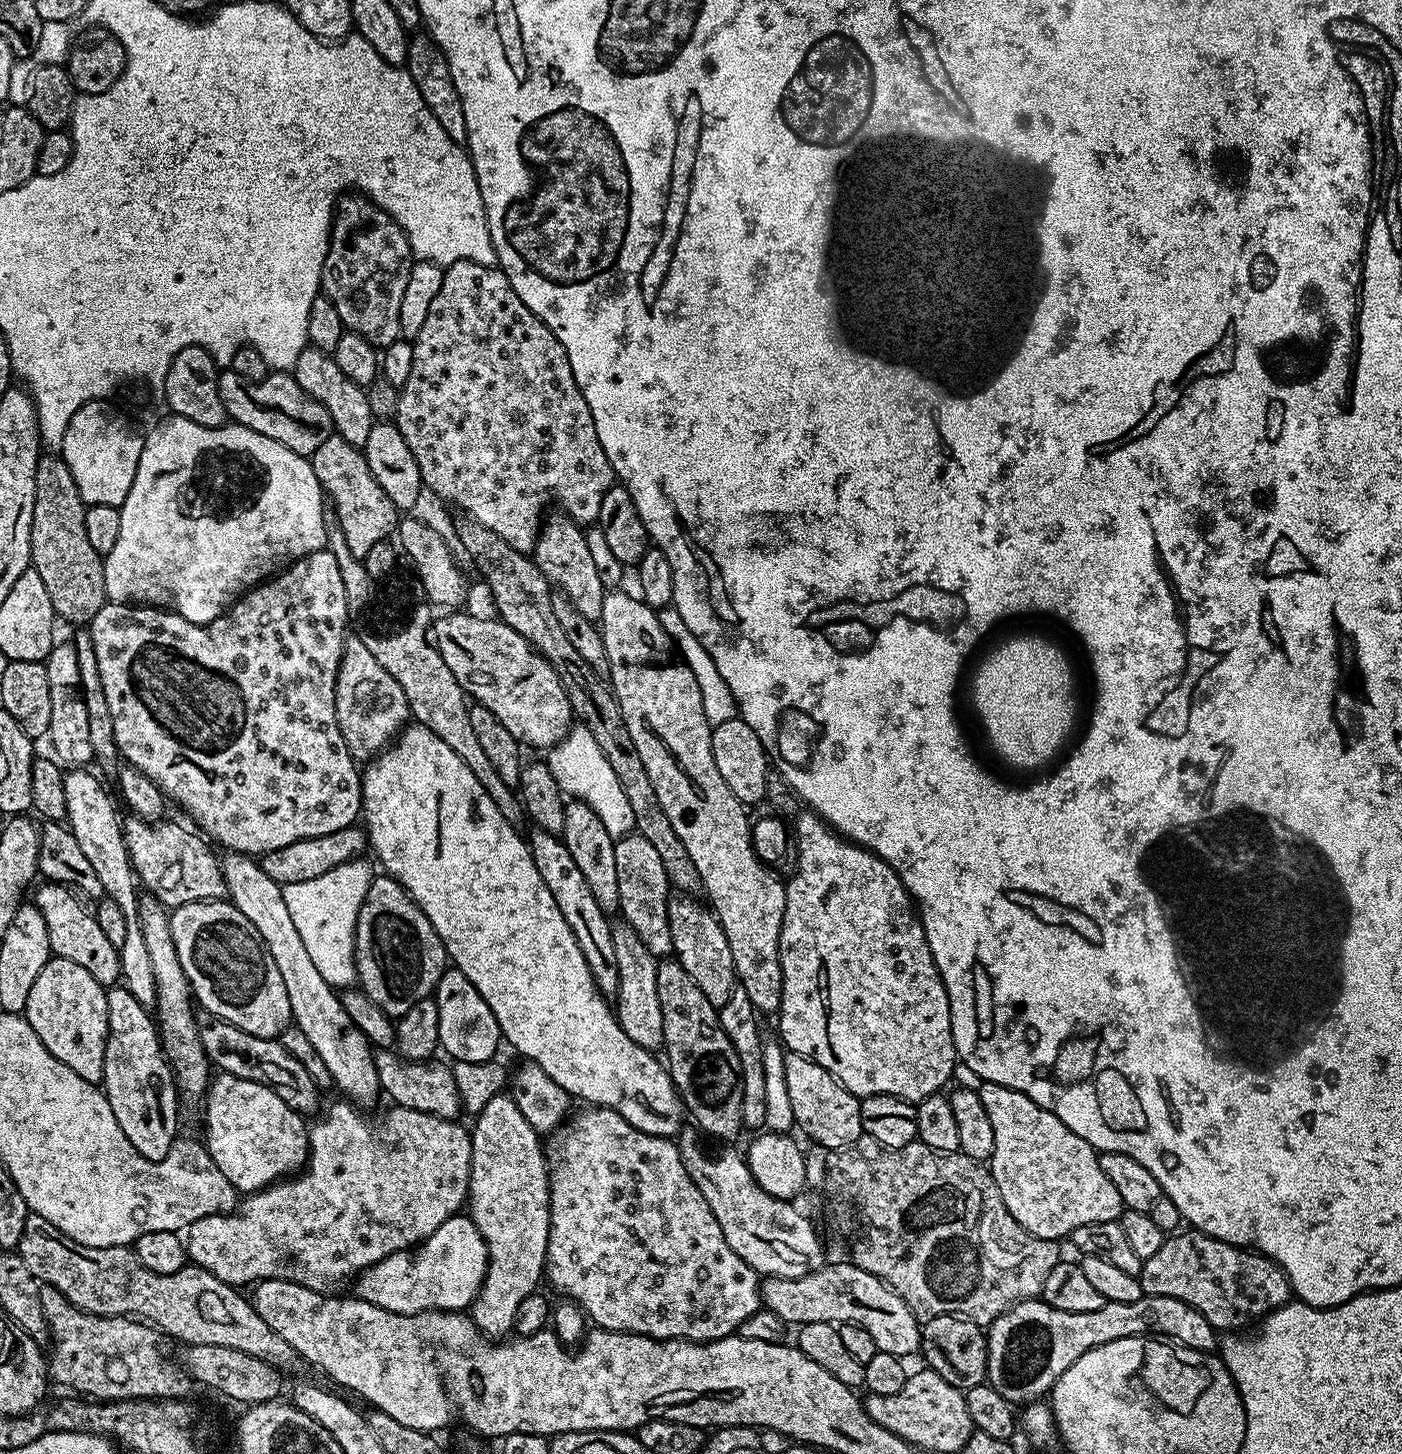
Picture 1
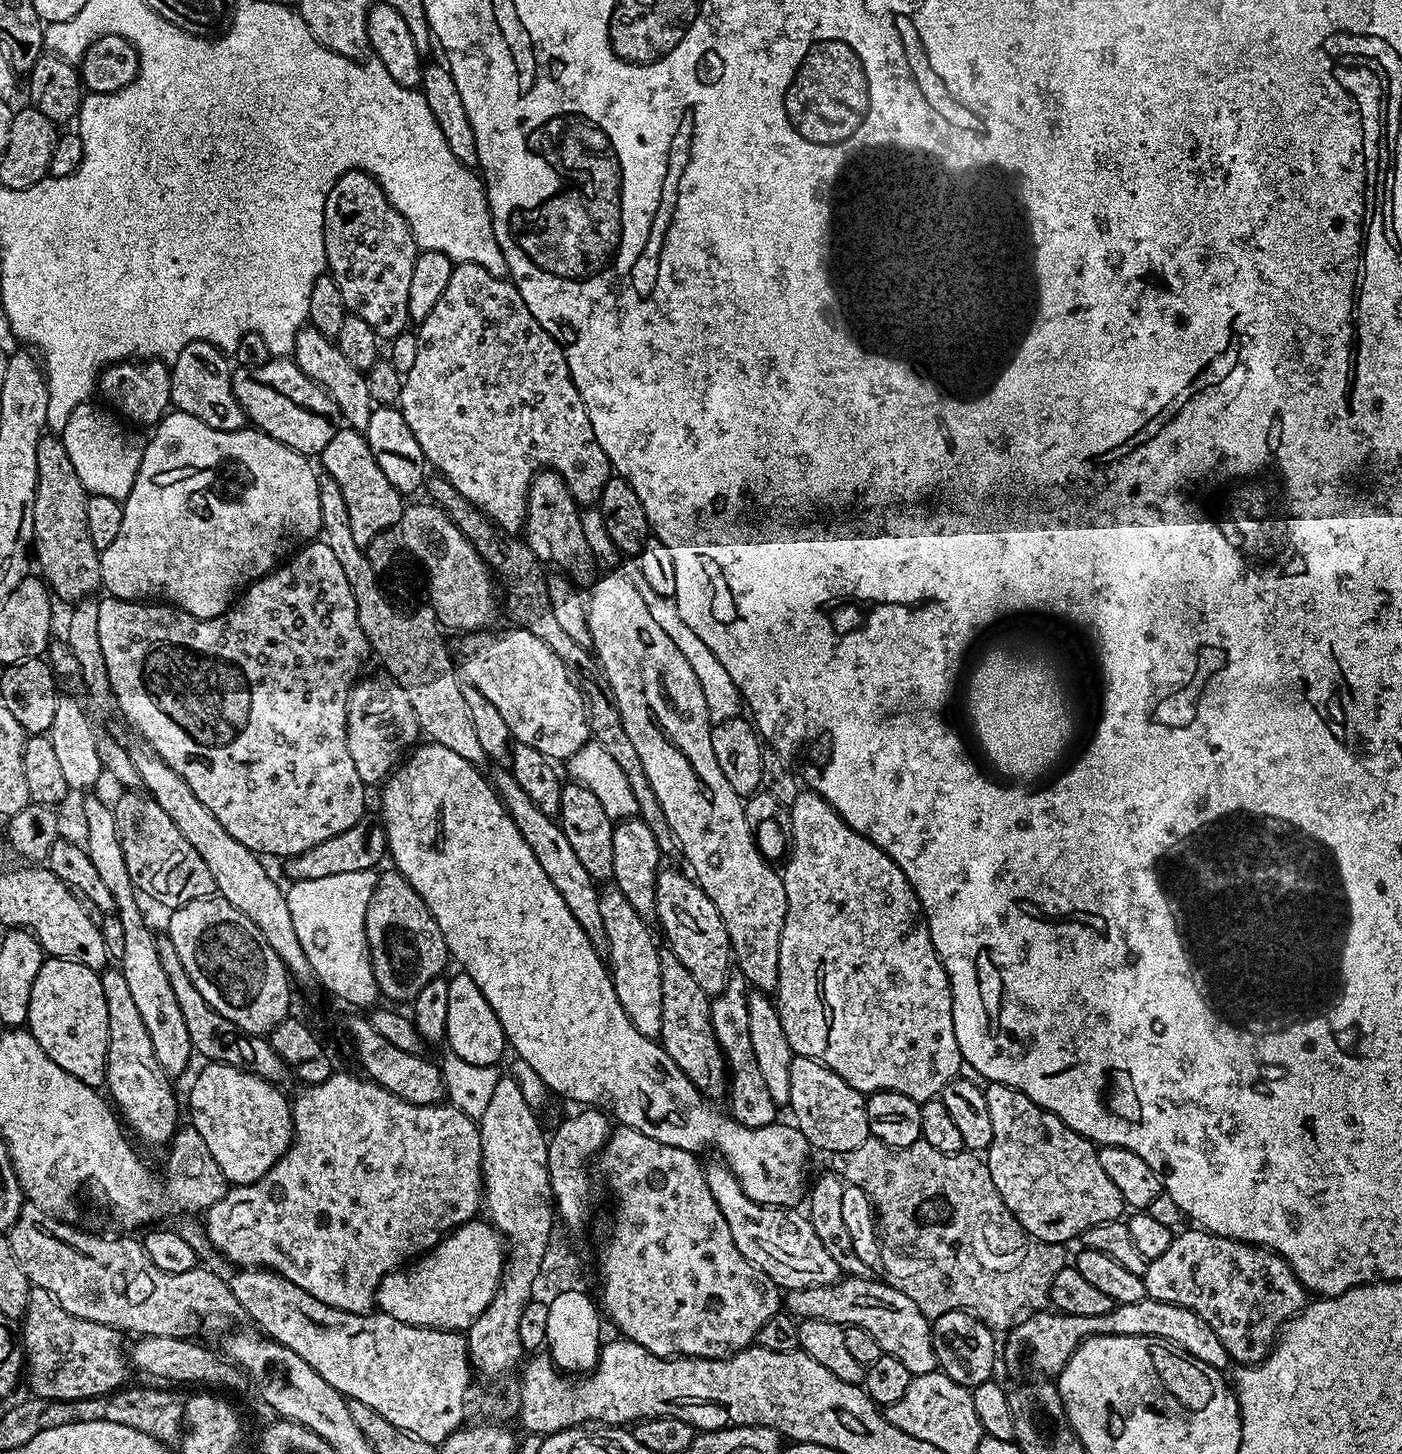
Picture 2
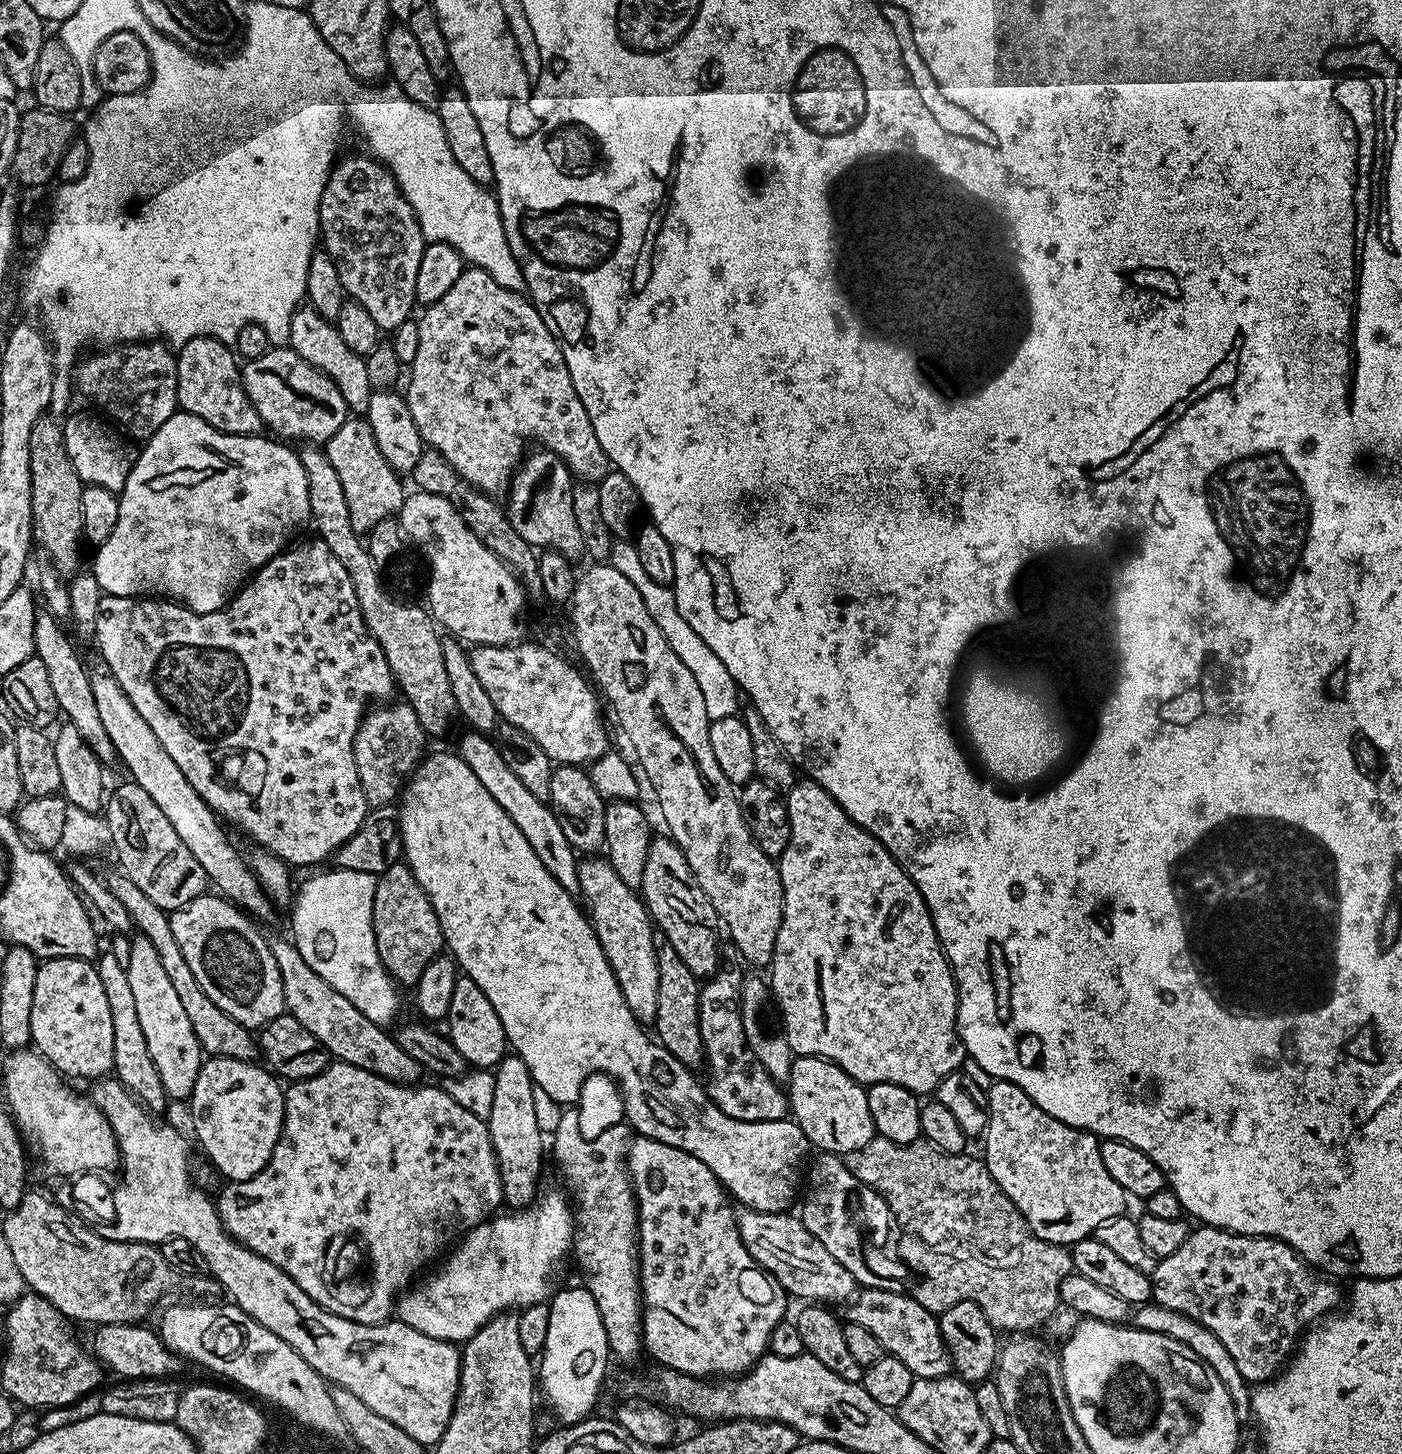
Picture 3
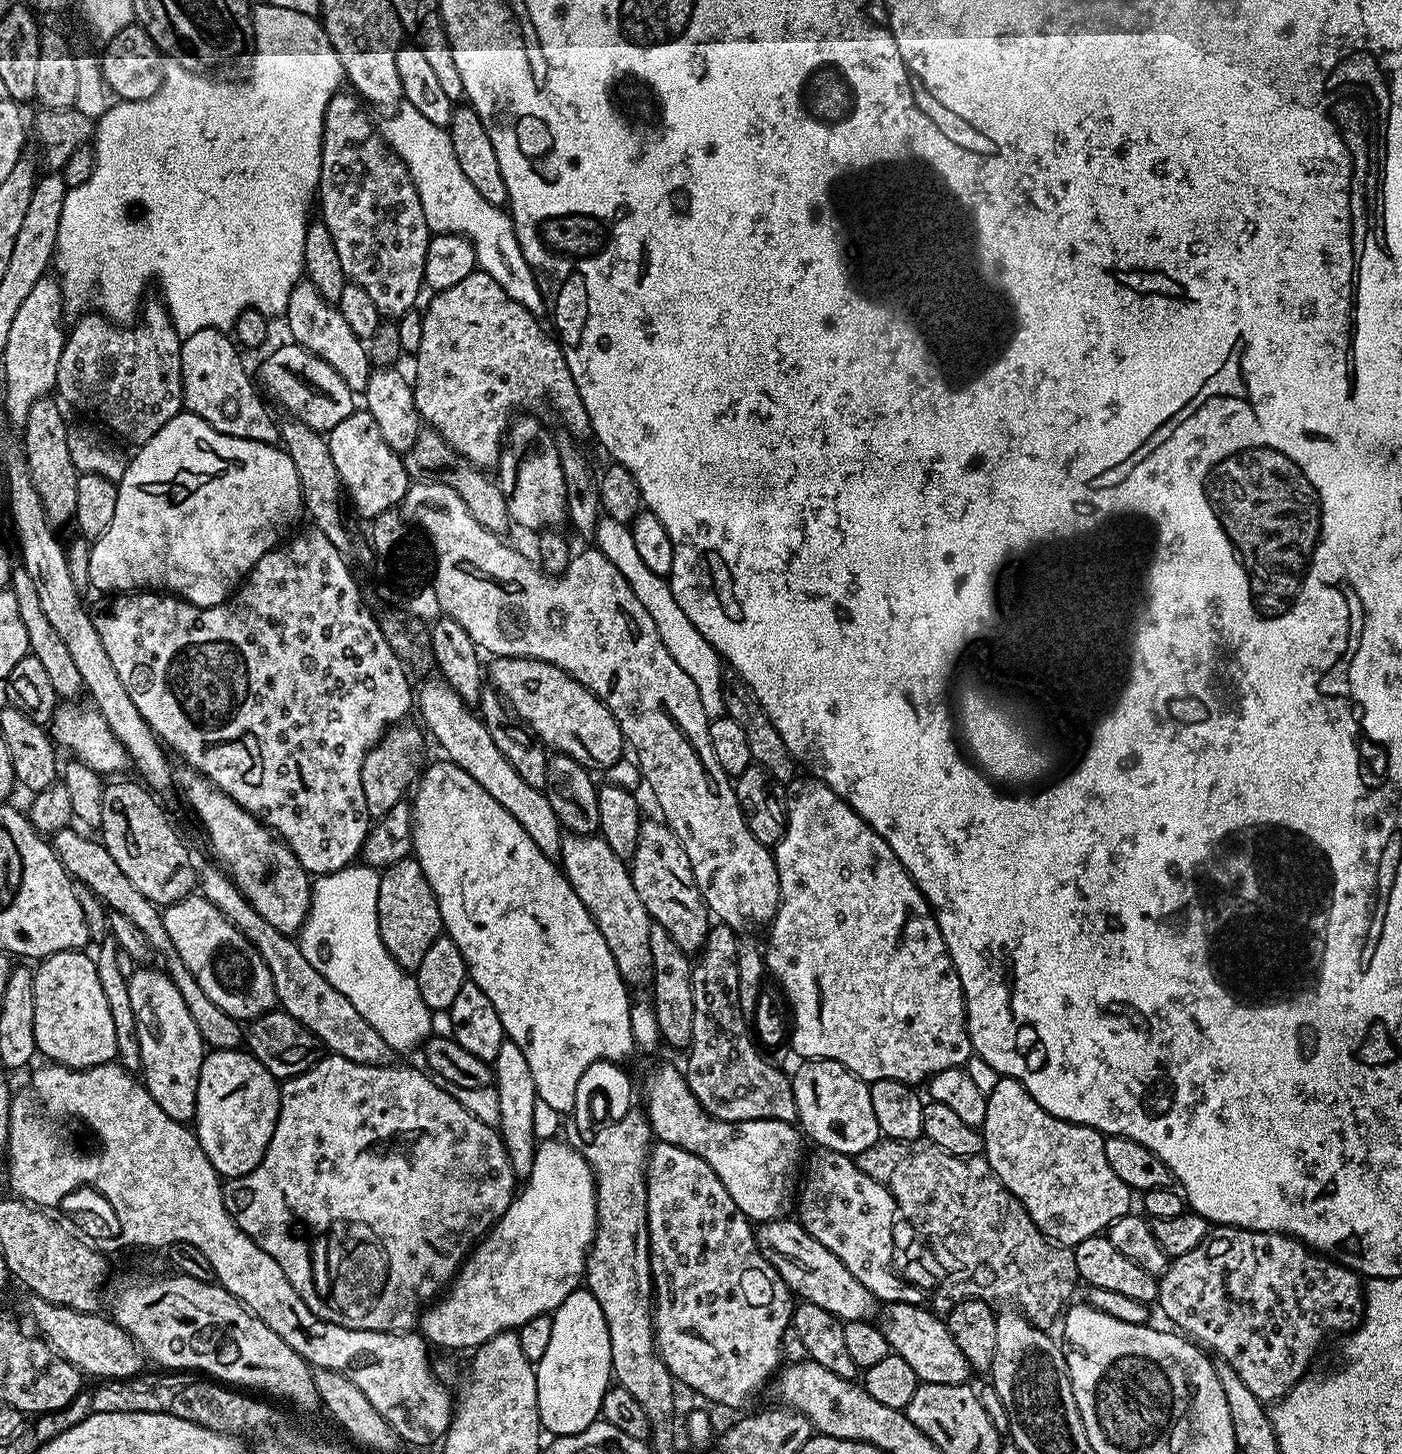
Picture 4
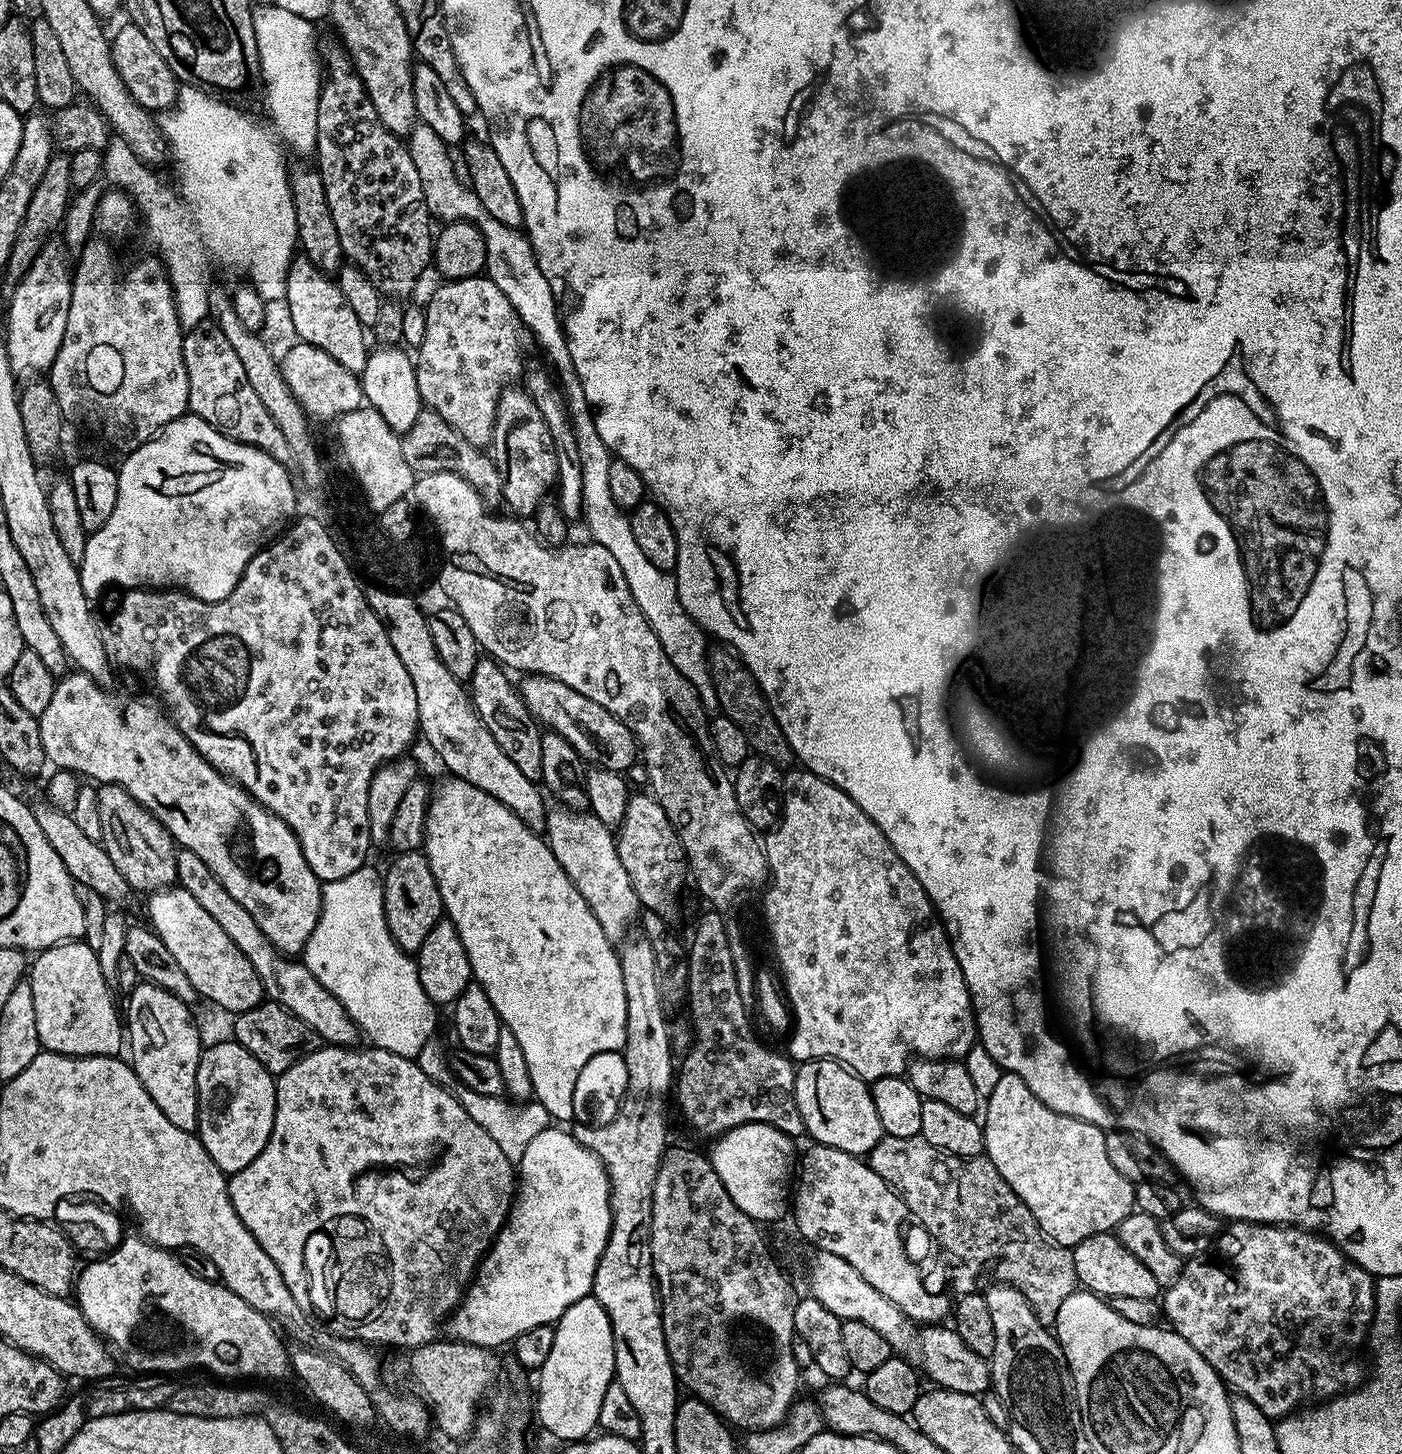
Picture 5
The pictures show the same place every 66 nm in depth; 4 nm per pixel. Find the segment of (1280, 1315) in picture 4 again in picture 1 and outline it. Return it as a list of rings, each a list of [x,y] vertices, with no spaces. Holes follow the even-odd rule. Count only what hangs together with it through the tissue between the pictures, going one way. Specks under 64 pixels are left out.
[[[1195,1230],[1177,1231],[1169,1235],[1164,1241],[1162,1250],[1158,1250],[1150,1258],[1146,1258],[1140,1265],[1140,1285],[1145,1296],[1165,1296],[1178,1298],[1186,1302],[1186,1306],[1194,1306],[1206,1322],[1217,1330],[1244,1330],[1247,1324],[1255,1325],[1257,1321],[1289,1303],[1290,1289],[1284,1269],[1275,1264],[1269,1256],[1261,1256],[1255,1250],[1237,1248],[1234,1244],[1227,1244],[1204,1232]]]

